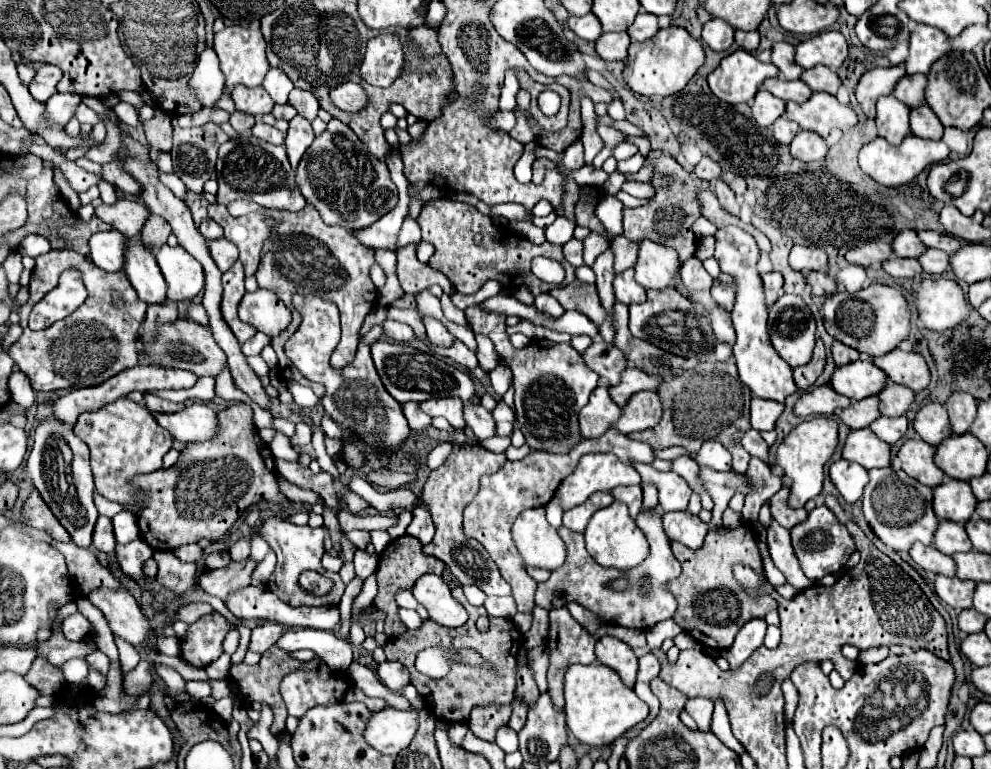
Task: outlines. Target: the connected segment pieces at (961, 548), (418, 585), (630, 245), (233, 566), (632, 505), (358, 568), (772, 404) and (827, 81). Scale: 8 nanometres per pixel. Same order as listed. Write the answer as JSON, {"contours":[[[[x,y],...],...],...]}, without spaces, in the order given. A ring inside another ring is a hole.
{"contours":[[[[947,520],[939,522],[939,528],[935,532],[935,546],[937,550],[941,550],[943,554],[957,554],[957,552],[969,552],[971,540],[965,532],[963,524],[953,524]]],[[[425,574],[415,582],[411,592],[417,598],[417,602],[421,602],[429,610],[431,620],[435,620],[437,624],[449,628],[465,624],[467,610],[451,596],[451,588],[443,580],[443,576]]],[[[617,236],[611,242],[611,250],[615,254],[615,272],[621,274],[623,270],[635,266],[637,262],[637,252],[639,252],[639,244],[627,240],[625,236]]],[[[247,558],[247,560],[241,560],[241,562],[231,562],[227,568],[221,568],[221,570],[211,570],[211,572],[205,572],[199,576],[199,586],[225,600],[225,596],[237,588],[243,588],[243,586],[249,586],[251,584],[251,574],[255,570],[255,560],[253,558]]],[[[617,486],[615,490],[611,490],[611,494],[617,500],[625,502],[629,506],[629,514],[633,518],[637,518],[639,510],[641,510],[641,504],[643,504],[643,490],[641,490],[641,486]]],[[[355,550],[355,574],[361,578],[367,578],[373,574],[373,554],[369,554],[367,550]]],[[[753,396],[751,400],[751,426],[759,432],[763,430],[773,430],[777,418],[783,412],[783,404],[775,400],[765,400],[759,396]]],[[[817,66],[817,68],[803,70],[803,74],[799,76],[799,80],[803,80],[813,92],[837,94],[837,88],[841,86],[839,76],[833,70],[825,68],[825,66]]]]}

